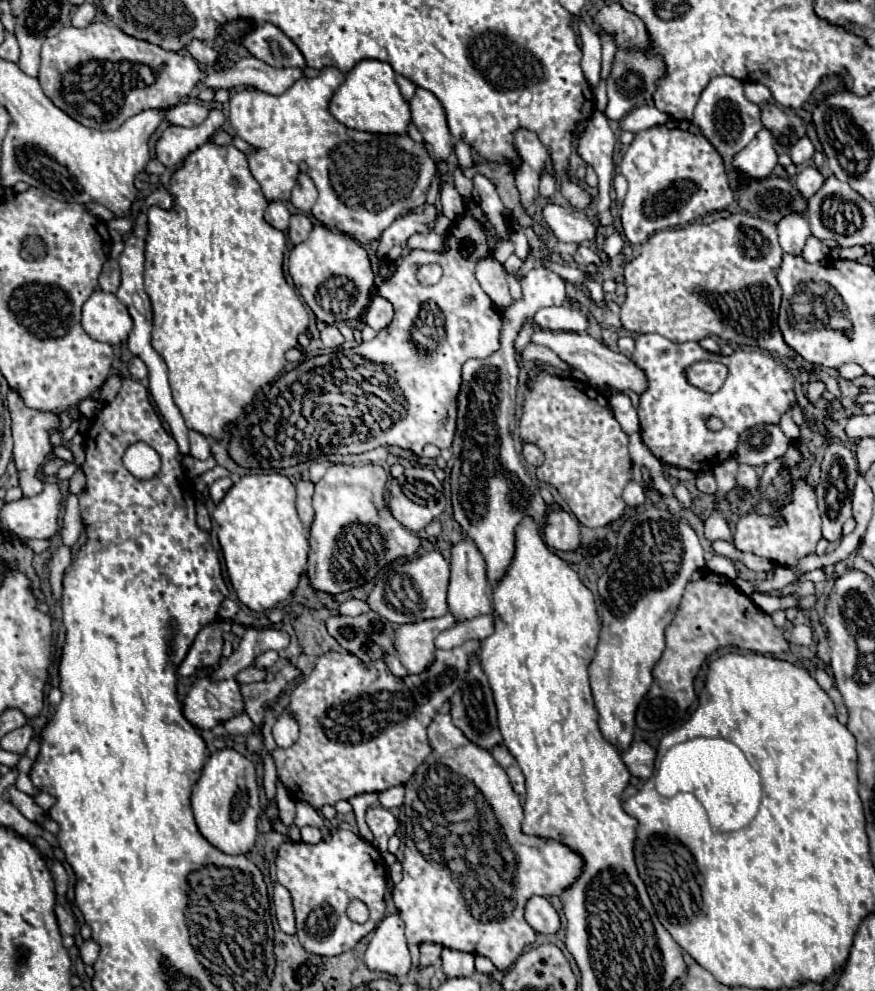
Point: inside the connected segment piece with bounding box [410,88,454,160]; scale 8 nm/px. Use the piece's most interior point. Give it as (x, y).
(427, 113)

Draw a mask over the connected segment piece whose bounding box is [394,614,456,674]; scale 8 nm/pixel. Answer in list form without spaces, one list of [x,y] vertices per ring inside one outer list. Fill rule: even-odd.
[[[446,614],[440,618],[430,618],[412,624],[400,624],[394,630],[394,648],[396,656],[410,674],[418,674],[430,666],[434,660],[434,638],[454,626],[454,616]]]

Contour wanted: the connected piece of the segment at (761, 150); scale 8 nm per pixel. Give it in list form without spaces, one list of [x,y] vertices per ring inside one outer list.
[[[762,128],[754,136],[754,140],[734,158],[734,168],[740,172],[742,178],[750,178],[750,176],[768,178],[776,164],[778,164],[778,154],[774,150],[772,132],[768,128]]]

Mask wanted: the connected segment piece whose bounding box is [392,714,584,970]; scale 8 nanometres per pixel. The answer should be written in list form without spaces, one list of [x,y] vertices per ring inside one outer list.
[[[436,714],[428,726],[430,756],[416,768],[406,784],[404,814],[406,842],[402,882],[394,886],[392,900],[406,926],[408,944],[434,942],[450,950],[486,956],[498,970],[510,968],[522,950],[536,940],[536,930],[524,920],[524,906],[532,896],[562,896],[582,874],[584,860],[566,844],[522,832],[522,804],[512,790],[508,774],[488,750],[474,746],[446,714]]]

